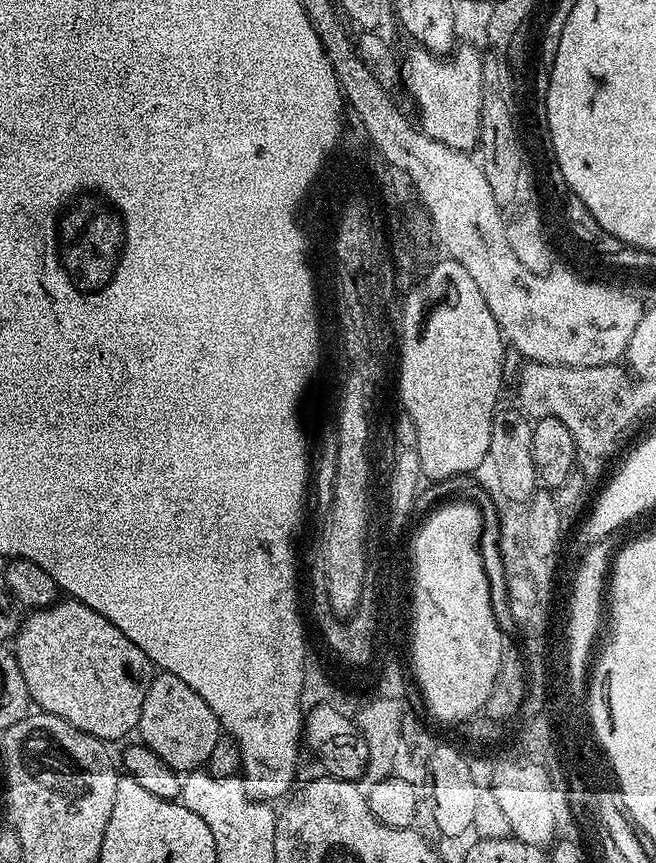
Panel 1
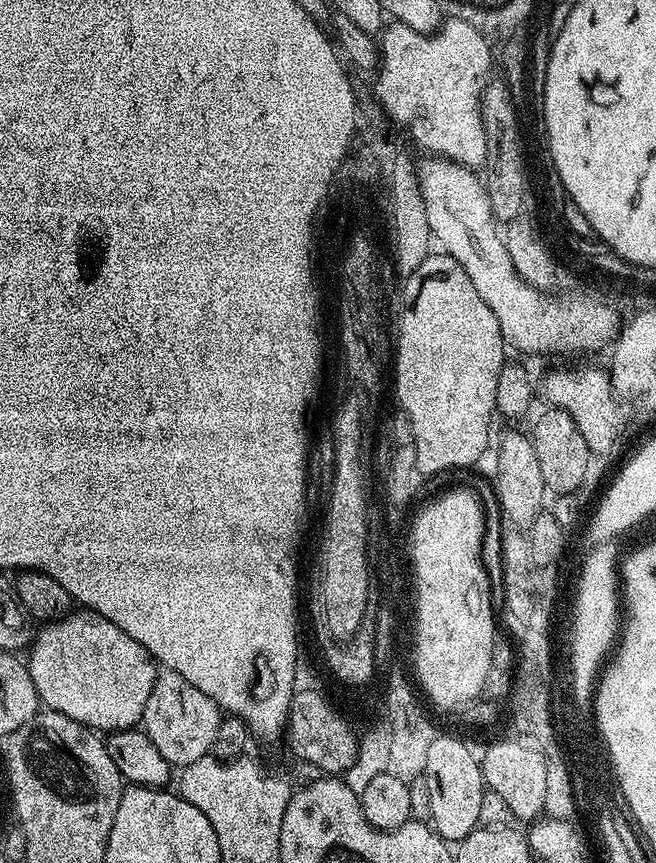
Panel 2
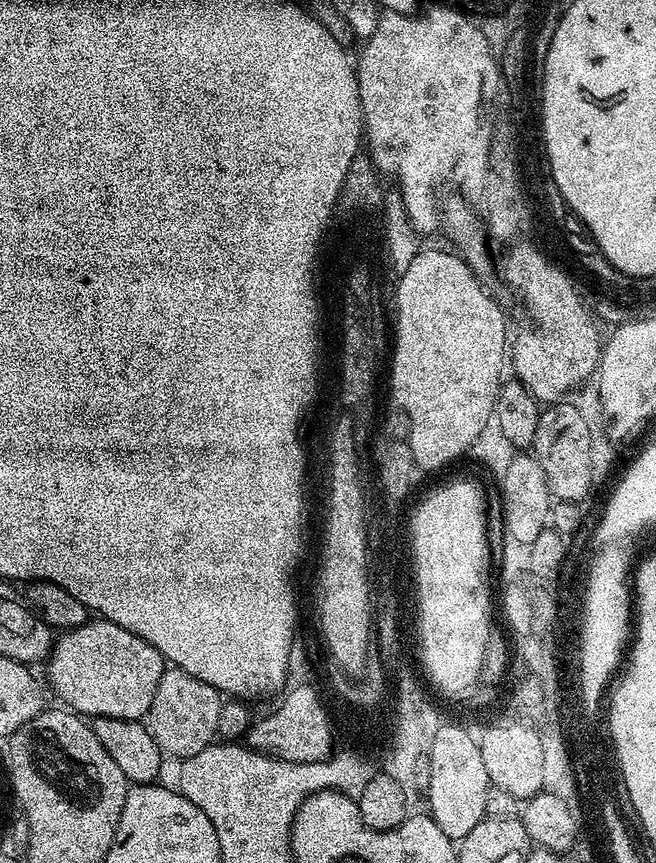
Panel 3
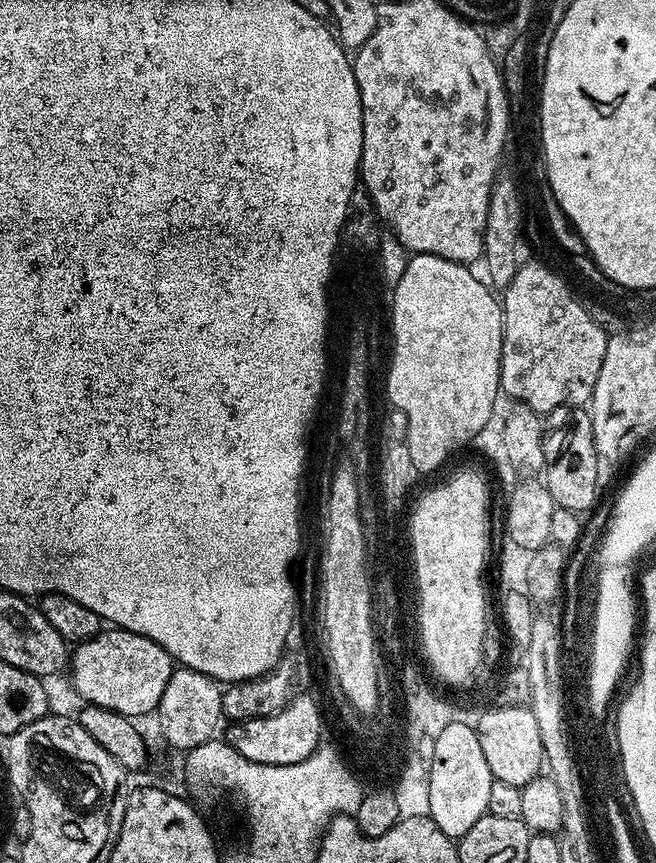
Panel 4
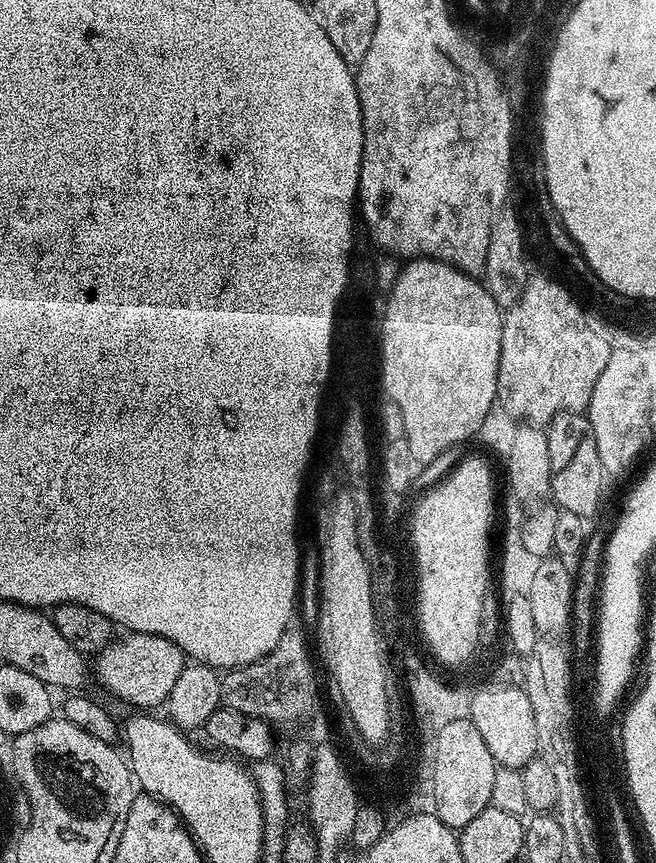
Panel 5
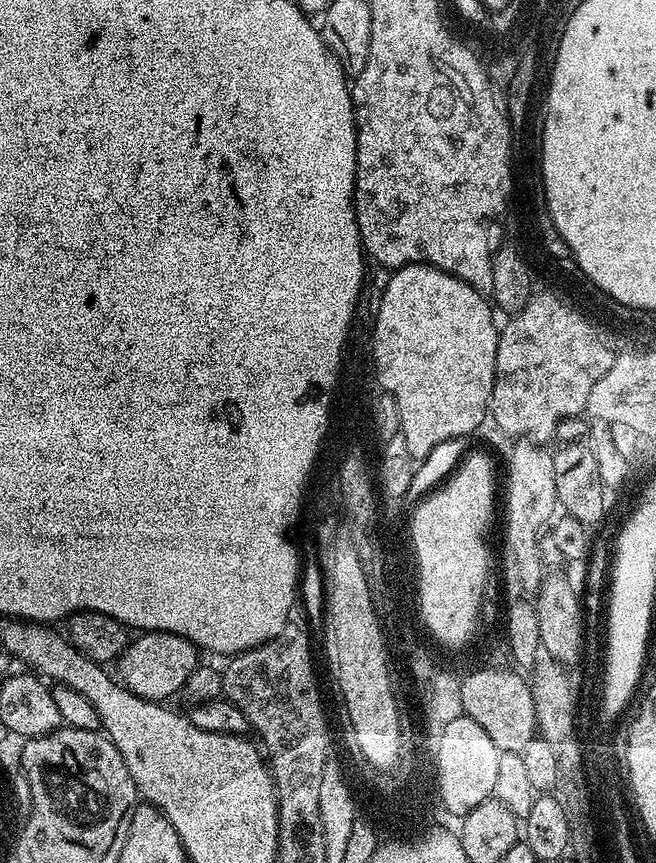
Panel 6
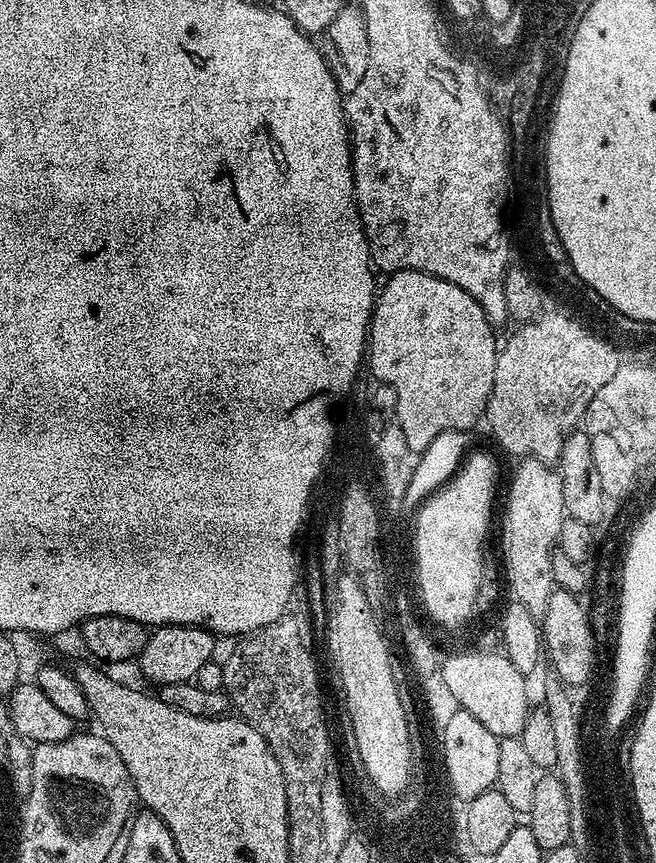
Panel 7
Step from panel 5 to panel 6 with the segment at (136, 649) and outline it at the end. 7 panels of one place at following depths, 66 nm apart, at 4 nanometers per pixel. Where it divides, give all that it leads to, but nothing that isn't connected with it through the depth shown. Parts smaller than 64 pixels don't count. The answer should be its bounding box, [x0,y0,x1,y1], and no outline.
[118,632,198,702]

